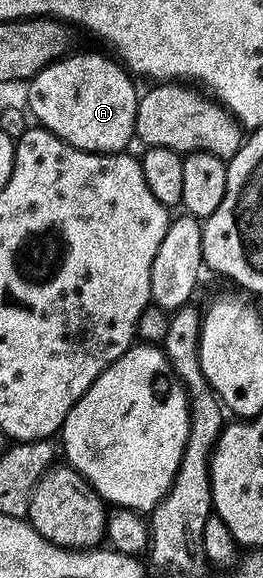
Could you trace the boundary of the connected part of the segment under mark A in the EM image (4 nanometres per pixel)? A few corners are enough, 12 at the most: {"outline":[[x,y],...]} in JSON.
{"outline":[[66,54],[28,81],[38,125],[84,152],[134,143],[139,88]]}

